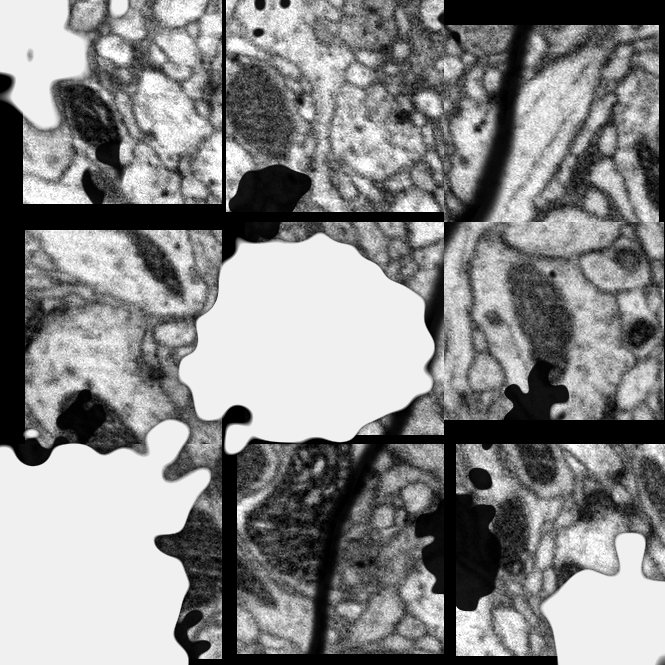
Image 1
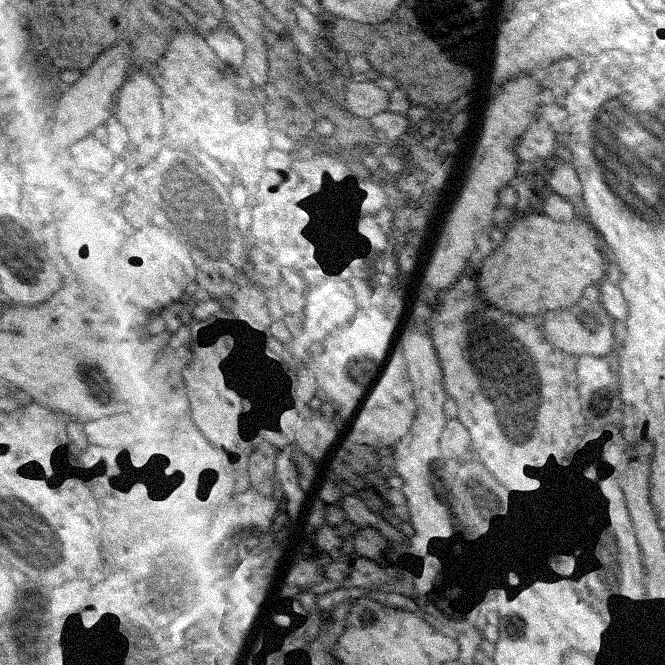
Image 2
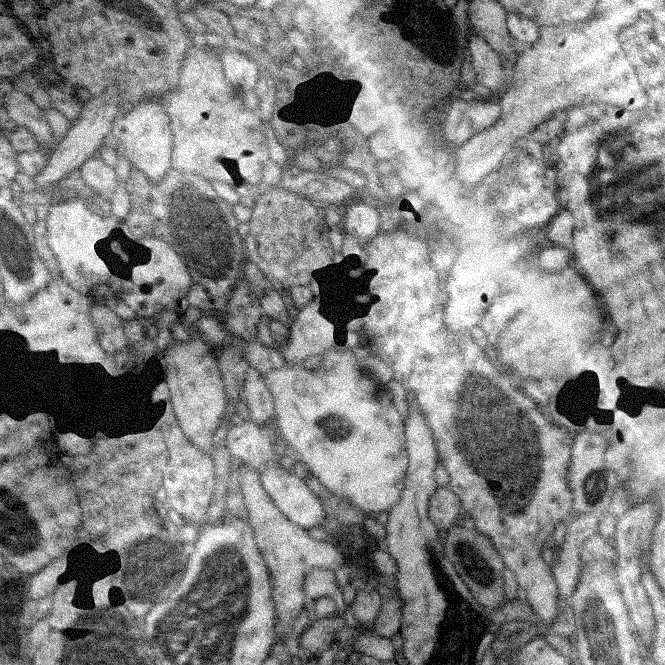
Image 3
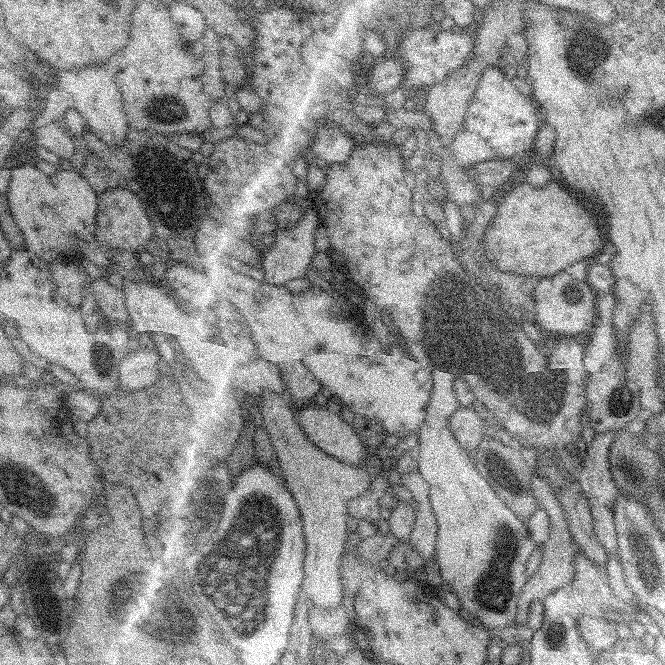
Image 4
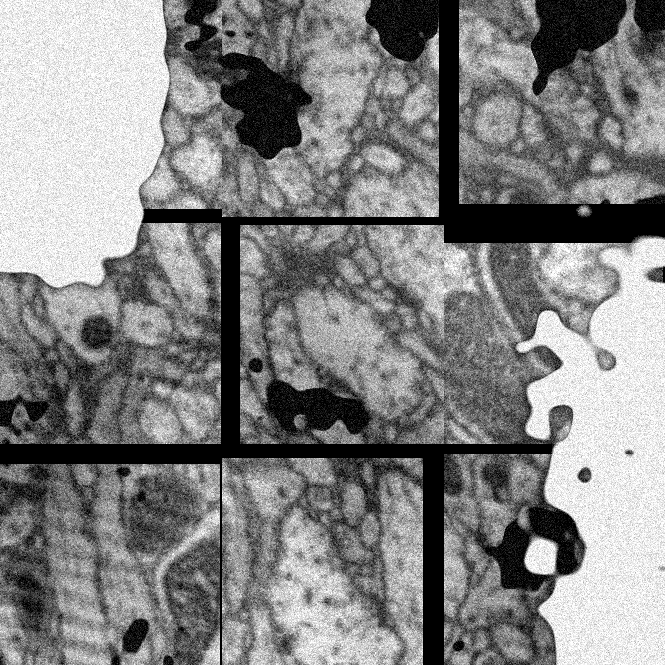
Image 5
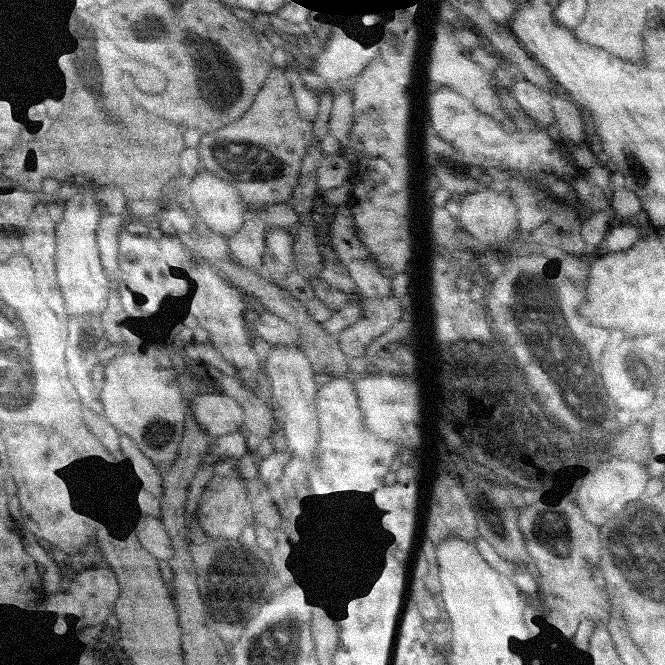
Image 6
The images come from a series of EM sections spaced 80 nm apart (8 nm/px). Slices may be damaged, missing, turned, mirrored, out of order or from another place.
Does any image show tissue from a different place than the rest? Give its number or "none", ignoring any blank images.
none

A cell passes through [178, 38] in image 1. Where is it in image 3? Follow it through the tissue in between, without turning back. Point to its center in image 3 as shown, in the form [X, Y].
[99, 176]

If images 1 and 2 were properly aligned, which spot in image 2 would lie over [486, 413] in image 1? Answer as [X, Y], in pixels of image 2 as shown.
[455, 480]

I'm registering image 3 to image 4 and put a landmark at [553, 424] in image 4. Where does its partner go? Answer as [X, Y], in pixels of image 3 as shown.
[523, 511]

